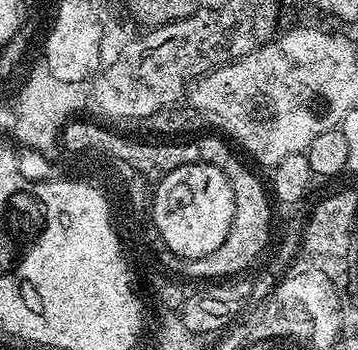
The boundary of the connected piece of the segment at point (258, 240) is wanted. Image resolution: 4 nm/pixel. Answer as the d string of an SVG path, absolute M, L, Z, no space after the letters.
M233 146L230 150L226 151L226 167L230 167L228 181L234 179L232 193L238 191L238 219L232 217L232 229L228 233L228 237L224 237L224 242L220 245L220 249L216 249L204 257L185 259L183 263L180 264L180 269L187 273L217 275L225 274L227 271L238 270L239 267L245 267L246 263L250 262L250 259L253 259L254 252L257 252L258 248L262 247L262 242L266 239L266 201L270 197L267 184L265 187L265 185L238 160L238 155Z

